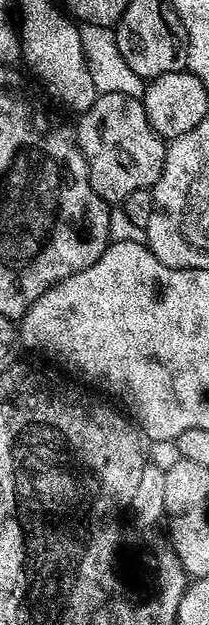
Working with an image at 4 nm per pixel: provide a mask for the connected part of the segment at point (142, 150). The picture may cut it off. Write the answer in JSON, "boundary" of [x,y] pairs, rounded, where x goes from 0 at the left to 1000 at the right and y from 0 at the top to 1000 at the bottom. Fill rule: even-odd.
{"boundary":[[[498,147],[368,190],[364,221],[421,264],[431,294],[512,328],[574,328],[651,302],[732,301],[775,275],[804,229],[727,206],[675,157]]]}

